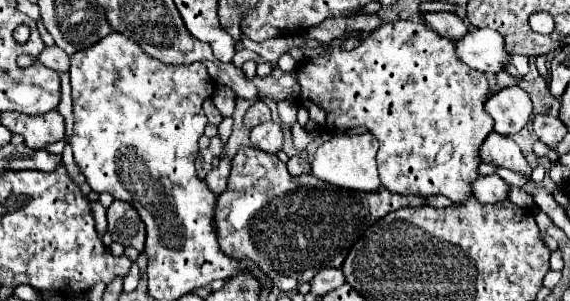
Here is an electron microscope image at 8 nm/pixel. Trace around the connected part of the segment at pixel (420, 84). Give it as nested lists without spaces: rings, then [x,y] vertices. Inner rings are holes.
[[[395,21],[395,23],[385,23],[381,25],[379,29],[375,29],[373,33],[369,33],[367,37],[363,37],[361,45],[353,51],[343,51],[341,49],[341,43],[345,41],[347,37],[343,39],[335,39],[331,43],[331,53],[327,57],[315,57],[315,59],[309,59],[305,63],[301,63],[301,67],[297,69],[297,77],[299,77],[299,85],[301,85],[301,95],[299,95],[299,103],[305,105],[309,109],[309,115],[311,119],[325,127],[325,129],[347,129],[347,127],[365,127],[369,133],[375,135],[375,139],[379,141],[379,149],[376,155],[377,169],[379,173],[379,179],[381,183],[393,191],[393,193],[399,193],[399,195],[419,195],[419,197],[427,197],[427,195],[445,195],[449,197],[451,201],[465,201],[469,195],[471,195],[471,183],[479,177],[477,175],[477,167],[481,165],[481,159],[479,159],[479,147],[481,143],[487,139],[487,135],[493,131],[493,119],[485,113],[483,105],[487,101],[487,91],[489,91],[489,85],[487,85],[487,79],[481,71],[475,71],[475,69],[469,69],[465,63],[461,63],[455,55],[455,45],[437,35],[435,31],[429,29],[429,25],[423,25],[423,23],[411,23],[411,21]]]

